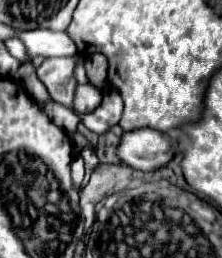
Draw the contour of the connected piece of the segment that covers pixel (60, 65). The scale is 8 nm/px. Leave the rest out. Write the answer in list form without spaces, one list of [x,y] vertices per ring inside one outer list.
[[[79,54],[45,58],[43,64],[37,68],[37,76],[47,86],[51,98],[63,106],[73,104],[73,94],[77,88],[77,80],[75,80],[77,62],[79,62]]]

